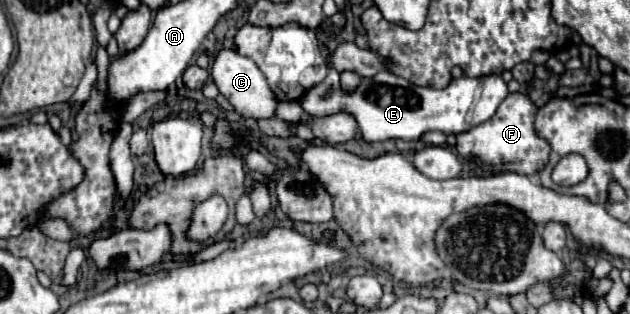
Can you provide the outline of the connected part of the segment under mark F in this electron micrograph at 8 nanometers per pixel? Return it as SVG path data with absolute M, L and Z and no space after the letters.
M524 91L510 93L498 107L496 115L488 119L486 123L472 127L466 133L458 135L456 151L460 157L476 157L484 165L502 165L502 163L520 163L522 175L534 175L548 163L550 157L550 145L544 141L536 129L534 129L534 117L538 107L530 101L530 97Z

